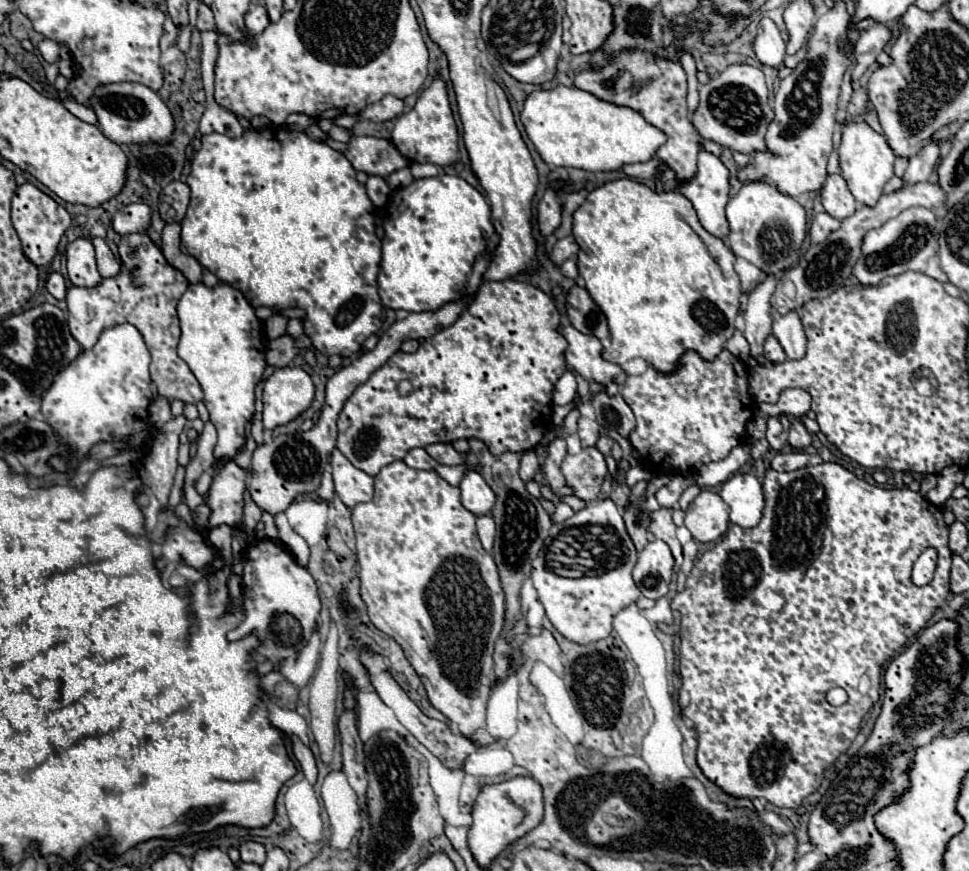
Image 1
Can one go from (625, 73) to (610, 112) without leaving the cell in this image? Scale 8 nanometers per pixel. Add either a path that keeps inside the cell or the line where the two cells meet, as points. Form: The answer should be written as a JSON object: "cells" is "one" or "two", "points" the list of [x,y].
{"cells":"two","points":[[589,91],[596,95],[596,97],[601,97],[604,101],[631,107],[640,113]]}

